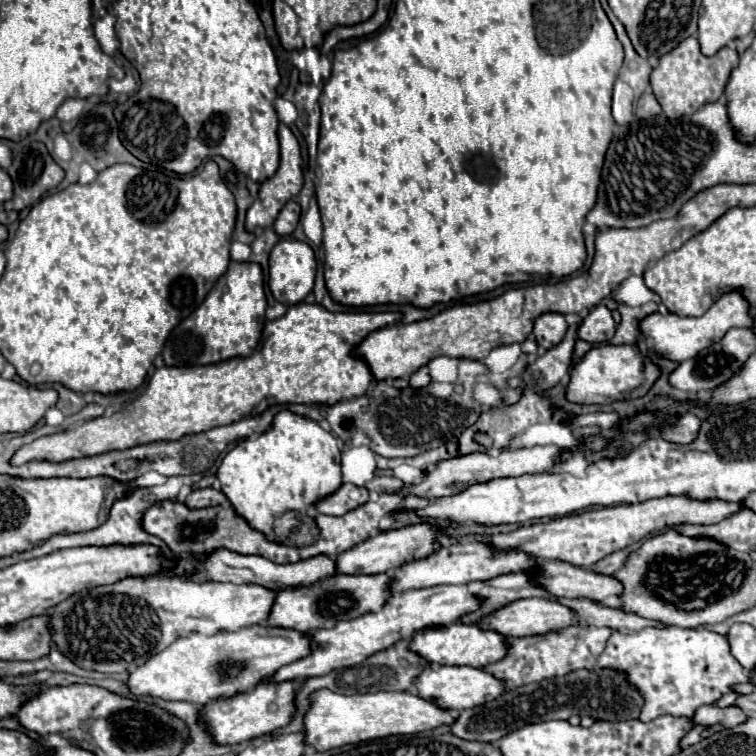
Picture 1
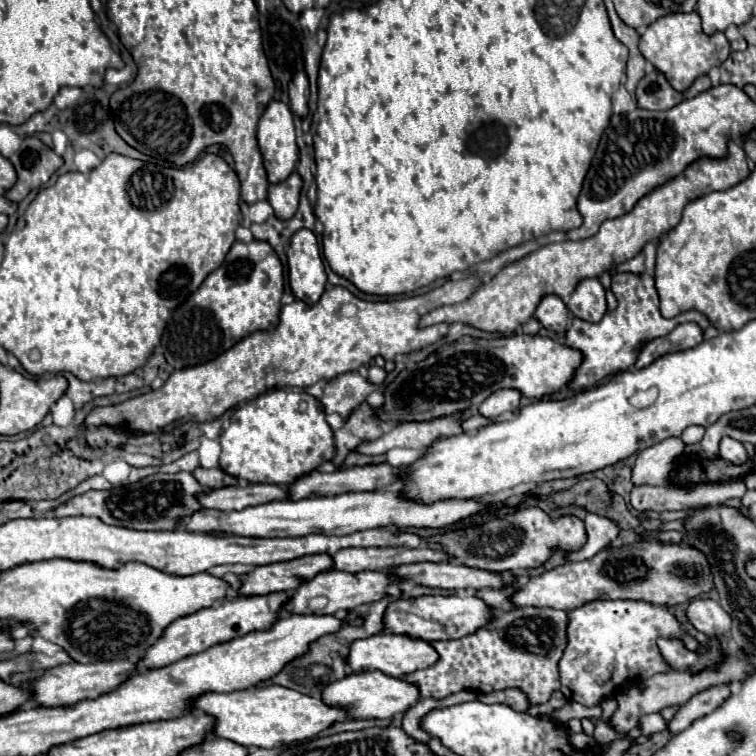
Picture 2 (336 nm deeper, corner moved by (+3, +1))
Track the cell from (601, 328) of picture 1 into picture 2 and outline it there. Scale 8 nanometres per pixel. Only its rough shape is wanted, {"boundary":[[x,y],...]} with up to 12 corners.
{"boundary":[[581,279],[567,307],[597,323],[607,311],[599,279]]}

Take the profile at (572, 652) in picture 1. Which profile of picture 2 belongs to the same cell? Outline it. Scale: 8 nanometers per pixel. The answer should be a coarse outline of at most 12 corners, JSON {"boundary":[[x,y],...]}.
{"boundary":[[517,607],[471,635],[431,641],[405,675],[421,697],[560,689],[567,613]]}

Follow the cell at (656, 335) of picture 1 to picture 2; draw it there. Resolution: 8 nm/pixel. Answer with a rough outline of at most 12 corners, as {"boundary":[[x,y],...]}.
{"boundary":[[613,275],[619,301],[599,323],[573,319],[563,343],[581,351],[567,389],[635,365],[647,339],[697,311],[665,319],[651,275]]}

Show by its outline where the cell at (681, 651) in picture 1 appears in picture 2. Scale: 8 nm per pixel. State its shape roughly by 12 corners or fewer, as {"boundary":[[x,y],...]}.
{"boundary":[[589,601],[567,611],[561,693],[581,705],[667,673],[659,605]]}

